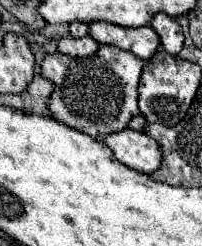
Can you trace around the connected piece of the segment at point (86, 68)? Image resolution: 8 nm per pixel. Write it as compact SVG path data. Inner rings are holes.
M101 45L97 55L91 59L73 59L63 53L47 55L41 63L41 71L55 83L55 91L49 103L51 115L57 121L79 129L81 133L87 133L99 141L103 141L103 137L109 133L127 129L131 117L139 115L137 85L141 69L143 61L139 61L139 57L131 55L131 51L123 51L111 45Z

